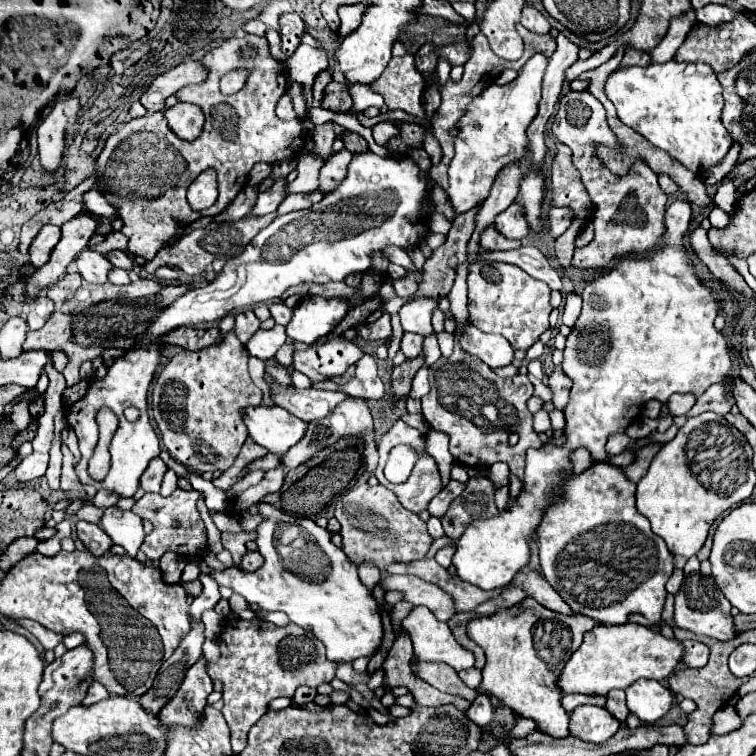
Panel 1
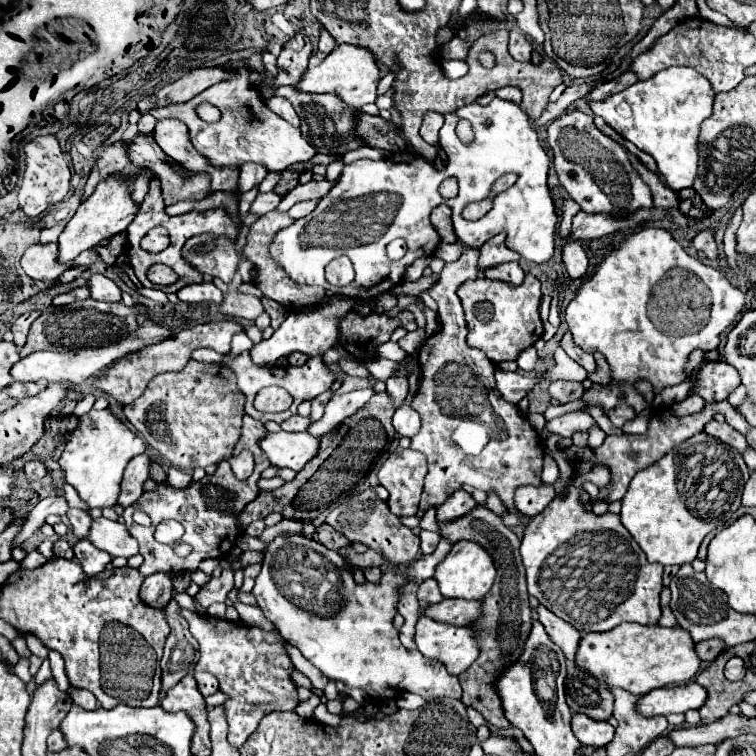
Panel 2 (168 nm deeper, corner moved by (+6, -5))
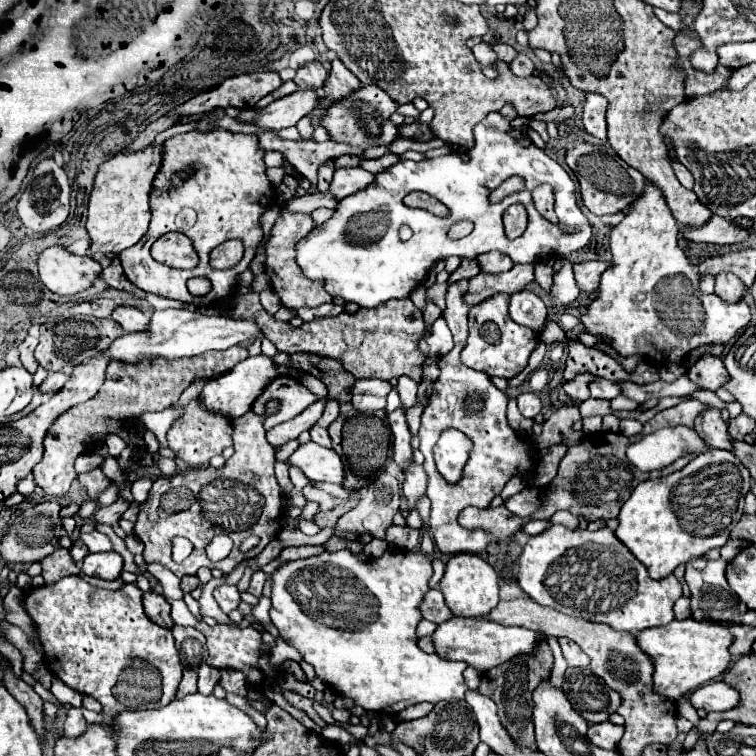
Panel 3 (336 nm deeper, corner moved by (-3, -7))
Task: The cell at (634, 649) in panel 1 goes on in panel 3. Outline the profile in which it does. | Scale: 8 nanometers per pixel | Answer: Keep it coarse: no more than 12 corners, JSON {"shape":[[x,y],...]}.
{"shape":[[691,617],[637,633],[653,691],[681,699],[721,677],[733,635]]}

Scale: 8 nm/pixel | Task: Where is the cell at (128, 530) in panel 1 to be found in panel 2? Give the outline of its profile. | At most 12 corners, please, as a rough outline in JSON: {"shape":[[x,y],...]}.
{"shape":[[94,519],[86,537],[112,557],[132,557],[138,541],[126,525]]}

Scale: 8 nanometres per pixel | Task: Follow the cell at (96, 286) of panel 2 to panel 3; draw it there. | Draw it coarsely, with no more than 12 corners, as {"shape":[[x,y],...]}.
{"shape":[[119,305],[111,313],[127,333],[143,331],[147,315],[131,305]]}

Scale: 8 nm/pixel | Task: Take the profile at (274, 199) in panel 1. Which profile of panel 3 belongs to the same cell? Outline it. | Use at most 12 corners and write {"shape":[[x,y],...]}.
{"shape":[[341,167],[329,185],[343,199],[373,181],[361,167]]}

